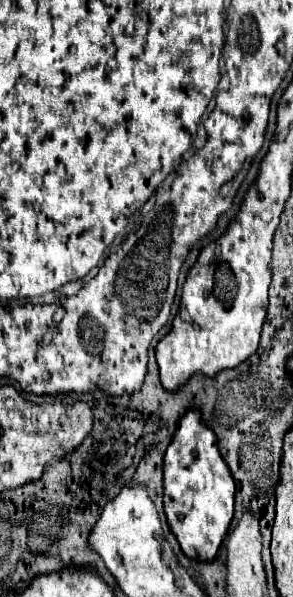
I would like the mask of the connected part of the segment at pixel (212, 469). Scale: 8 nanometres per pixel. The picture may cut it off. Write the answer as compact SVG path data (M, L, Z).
M188 409L178 423L172 443L164 455L164 511L170 525L170 531L176 535L180 549L186 557L194 561L212 561L216 559L234 515L234 479L228 465L216 449L216 435L200 421L200 413Z

